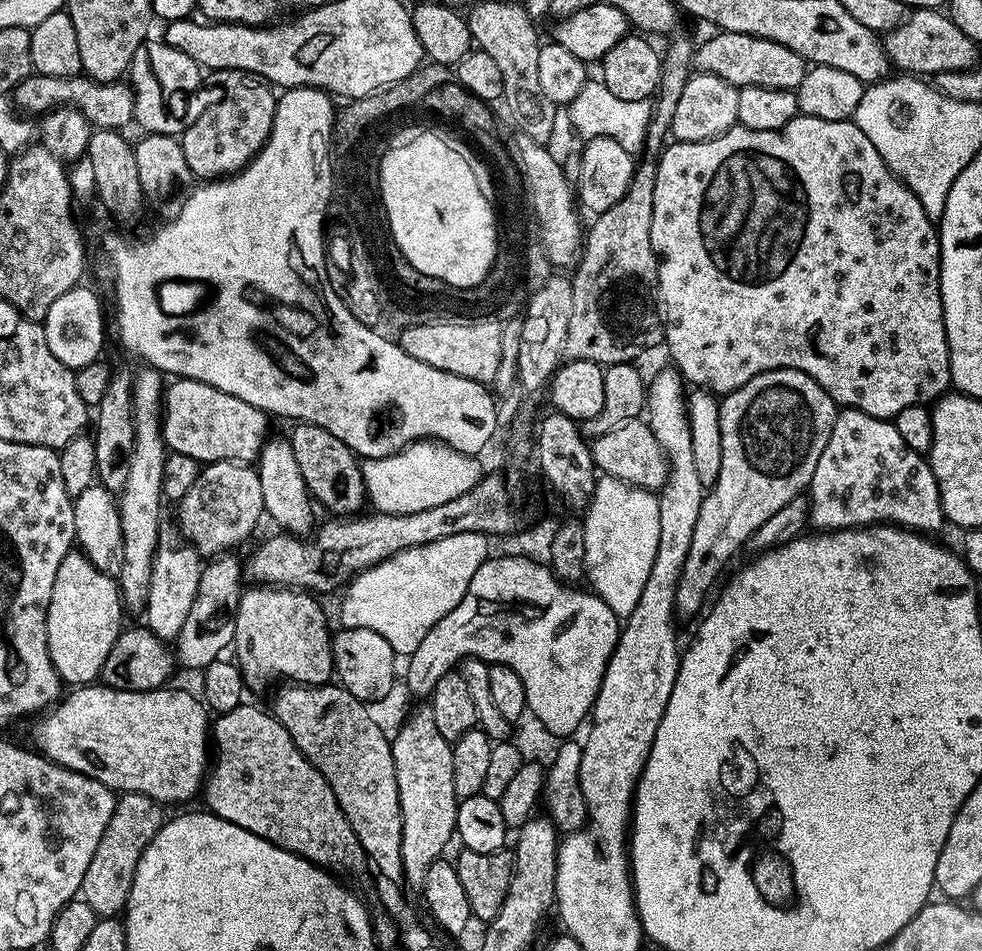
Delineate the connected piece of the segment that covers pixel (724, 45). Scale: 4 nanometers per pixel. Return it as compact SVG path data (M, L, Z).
M717 31L716 36L709 40L697 43L694 48L694 64L701 72L709 72L718 78L726 78L735 88L741 89L746 86L766 86L776 90L795 90L802 82L806 71L806 62L790 46L782 46L782 42L770 42L770 38L758 38L750 34L734 34L733 32Z

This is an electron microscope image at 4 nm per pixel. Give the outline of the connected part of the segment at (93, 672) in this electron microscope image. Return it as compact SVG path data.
M81 551L68 552L54 578L46 621L50 662L65 685L88 686L99 677L110 646L120 637L120 619L124 615L119 583L94 566Z

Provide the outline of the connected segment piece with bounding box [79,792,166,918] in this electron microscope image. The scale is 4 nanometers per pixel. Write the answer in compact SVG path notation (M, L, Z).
M125 792L117 799L114 812L110 814L110 822L102 830L102 840L94 850L94 858L90 858L90 867L86 870L86 878L82 878L79 895L96 912L100 918L116 918L128 905L130 886L134 882L134 870L138 866L138 858L142 850L158 834L166 819L165 809L146 794Z

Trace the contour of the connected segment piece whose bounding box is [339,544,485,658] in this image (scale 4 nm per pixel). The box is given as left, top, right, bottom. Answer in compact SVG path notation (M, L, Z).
M429 544L417 548L403 548L398 554L383 560L381 564L358 573L343 589L344 601L340 604L339 623L346 628L374 630L374 634L382 634L382 638L390 642L397 657L410 657L414 650L418 649L418 644L427 631L462 601L475 571L485 562L472 560L472 556L480 556L480 548L432 548Z

